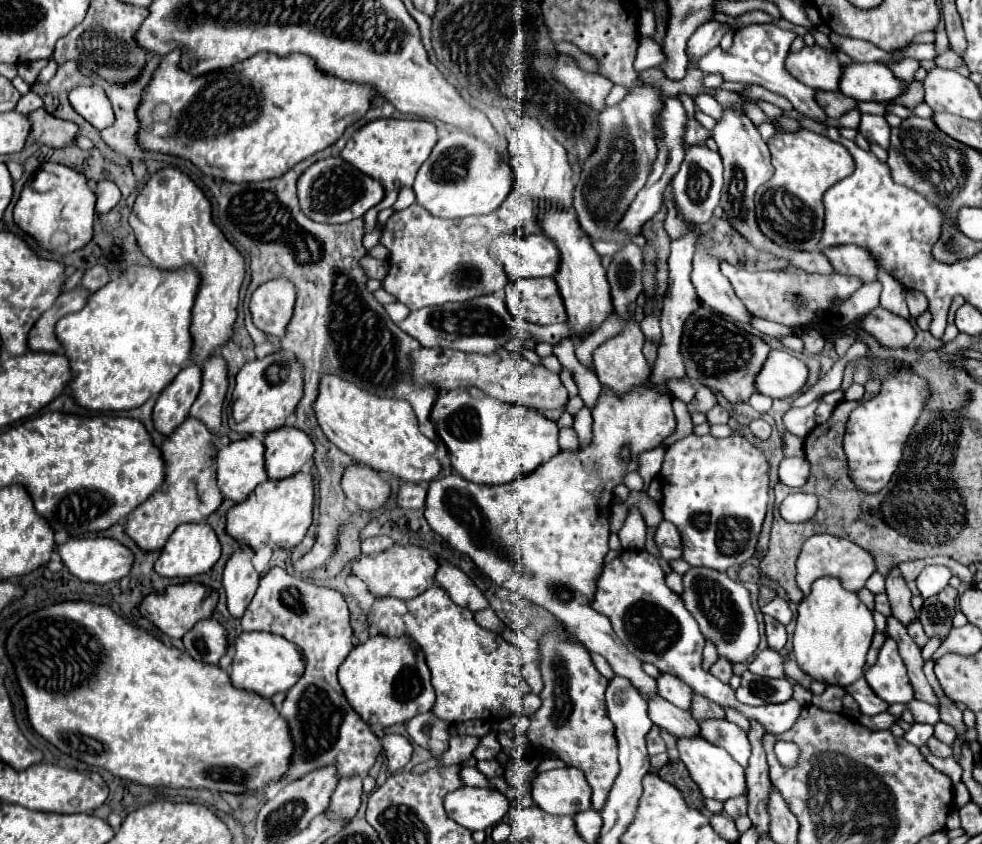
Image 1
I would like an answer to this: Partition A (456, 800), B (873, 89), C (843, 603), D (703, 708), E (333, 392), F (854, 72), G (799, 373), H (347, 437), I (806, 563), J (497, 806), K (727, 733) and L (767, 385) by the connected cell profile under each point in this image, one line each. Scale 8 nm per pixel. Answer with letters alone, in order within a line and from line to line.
A J
B F
C
D
E H
G L
I
K

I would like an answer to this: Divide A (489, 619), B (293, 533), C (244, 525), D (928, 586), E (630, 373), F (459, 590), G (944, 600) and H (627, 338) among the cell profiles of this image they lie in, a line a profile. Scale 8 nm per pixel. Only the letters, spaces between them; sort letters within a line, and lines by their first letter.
A
B C
D
E H
F
G

